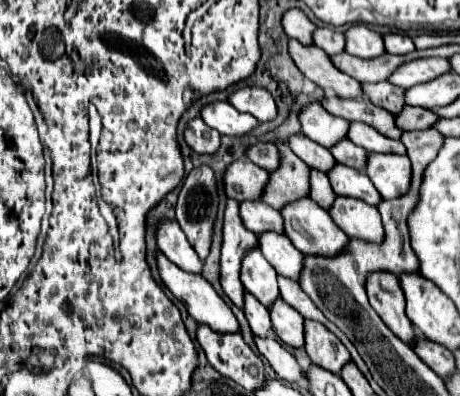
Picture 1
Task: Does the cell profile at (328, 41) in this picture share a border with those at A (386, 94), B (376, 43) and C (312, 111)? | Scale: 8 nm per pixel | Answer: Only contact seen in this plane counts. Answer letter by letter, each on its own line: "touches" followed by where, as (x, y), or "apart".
A: apart
B: touches (344, 40)
C: apart

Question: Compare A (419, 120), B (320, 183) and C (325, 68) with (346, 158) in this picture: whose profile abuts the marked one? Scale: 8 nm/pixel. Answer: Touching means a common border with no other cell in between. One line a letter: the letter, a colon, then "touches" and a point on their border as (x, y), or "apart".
A: apart
B: apart
C: apart

